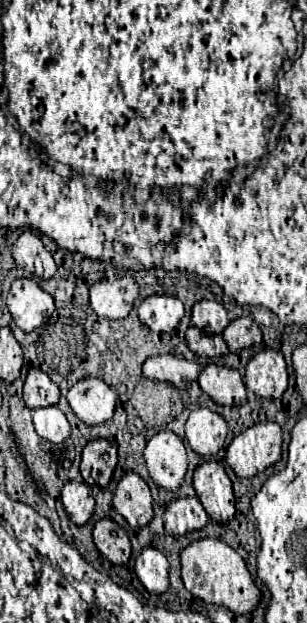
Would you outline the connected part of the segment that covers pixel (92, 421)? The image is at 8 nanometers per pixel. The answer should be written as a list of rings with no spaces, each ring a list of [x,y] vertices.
[[[83,378],[67,394],[69,406],[87,426],[101,424],[113,416],[117,394],[103,378]]]

